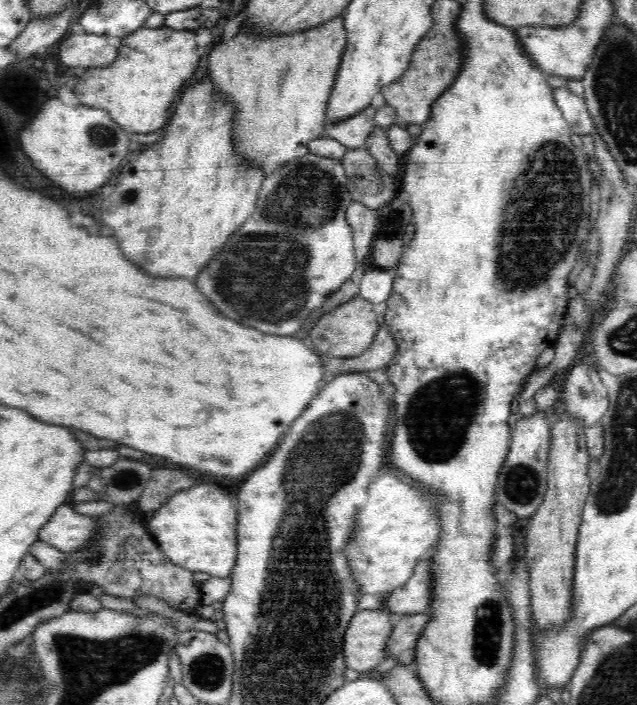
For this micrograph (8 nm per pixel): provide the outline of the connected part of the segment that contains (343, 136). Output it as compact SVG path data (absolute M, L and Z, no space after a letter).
M370 105L363 109L360 114L344 122L336 122L336 124L325 124L325 136L338 140L348 149L366 148L366 140L370 136L375 126L375 114L378 107Z

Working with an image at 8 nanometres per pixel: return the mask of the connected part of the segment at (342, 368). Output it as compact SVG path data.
M381 319L378 333L374 342L370 344L362 355L347 358L325 358L325 372L327 378L348 373L367 373L371 370L378 370L386 363L389 363L396 354L396 344L389 334L386 323Z

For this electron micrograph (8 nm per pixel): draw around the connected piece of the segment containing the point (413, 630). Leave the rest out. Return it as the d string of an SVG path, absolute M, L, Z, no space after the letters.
M401 615L394 619L390 638L386 642L386 656L396 656L399 664L413 666L417 636L425 626L427 616Z

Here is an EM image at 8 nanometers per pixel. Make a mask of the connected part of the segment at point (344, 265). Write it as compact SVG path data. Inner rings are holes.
M309 152L306 156L298 157L297 159L294 158L294 160L286 162L286 164L282 164L278 170L274 170L270 176L262 181L257 203L254 212L250 214L250 218L248 218L238 230L232 232L228 238L228 242L197 272L195 282L198 284L198 290L200 290L224 316L228 316L228 318L232 318L232 320L236 320L236 322L240 322L240 324L244 324L244 326L250 326L250 328L266 334L278 334L278 336L294 334L296 330L300 330L300 328L304 326L304 320L306 320L310 314L315 314L315 312L328 301L328 298L340 288L342 282L346 282L346 280L352 276L355 266L358 263L355 260L352 227L350 227L346 220L346 210L353 202L350 190L351 182L346 176L346 171L344 171L340 160L321 157Z

